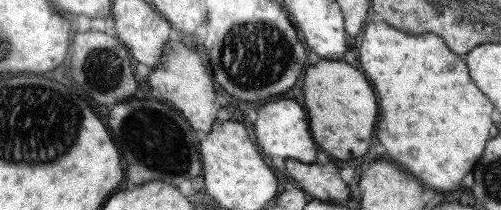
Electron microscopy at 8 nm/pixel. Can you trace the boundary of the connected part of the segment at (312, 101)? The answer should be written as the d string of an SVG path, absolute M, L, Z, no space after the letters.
M320 61L304 73L306 107L312 111L316 143L342 161L360 157L368 151L378 117L378 101L368 79L348 63Z

